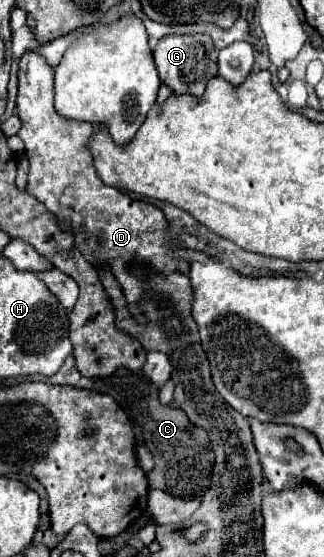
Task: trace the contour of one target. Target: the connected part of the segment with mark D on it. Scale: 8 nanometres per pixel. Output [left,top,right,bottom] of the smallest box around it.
[16,52,178,323]

